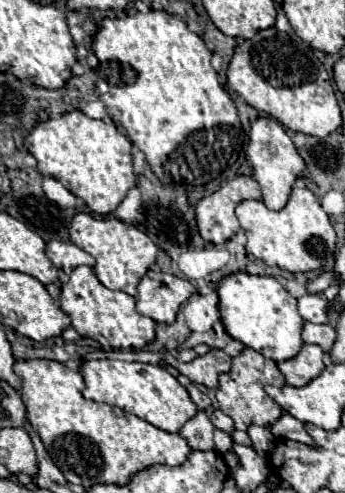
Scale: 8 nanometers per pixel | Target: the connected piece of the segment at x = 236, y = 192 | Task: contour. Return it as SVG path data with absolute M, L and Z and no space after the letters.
M237 176L217 192L205 196L195 206L195 220L203 240L223 244L241 228L235 216L235 206L243 200L261 200L261 188L251 176Z

